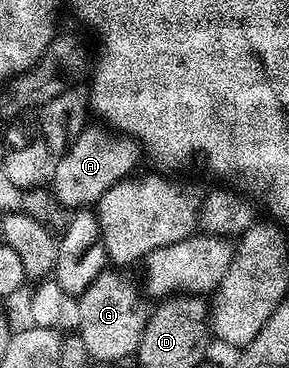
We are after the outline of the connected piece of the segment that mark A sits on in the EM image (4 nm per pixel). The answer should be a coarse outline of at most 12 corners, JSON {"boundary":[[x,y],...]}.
{"boundary":[[87,126],[54,164],[69,209],[135,174],[139,144]]}

